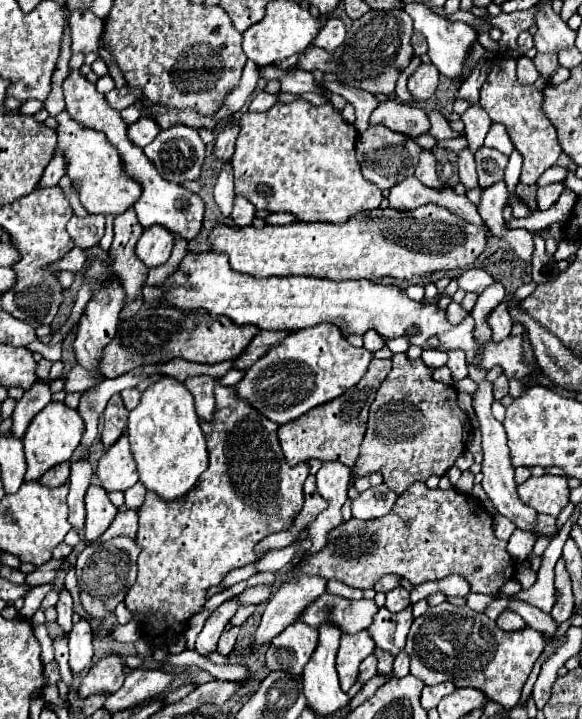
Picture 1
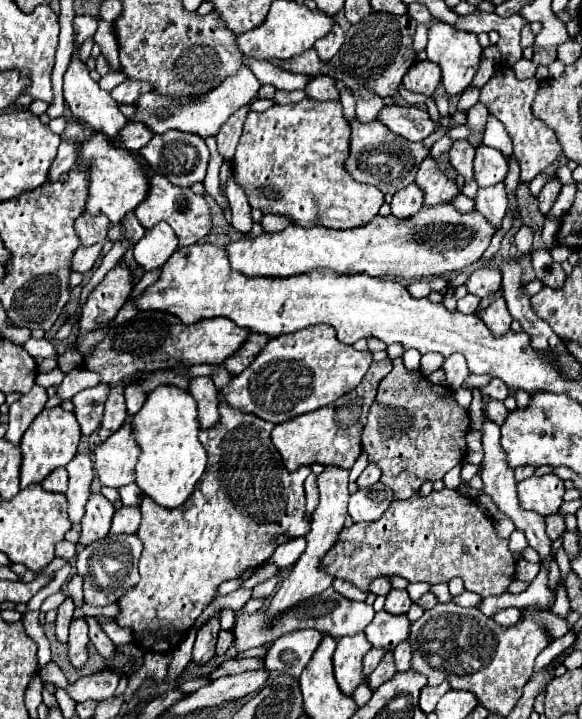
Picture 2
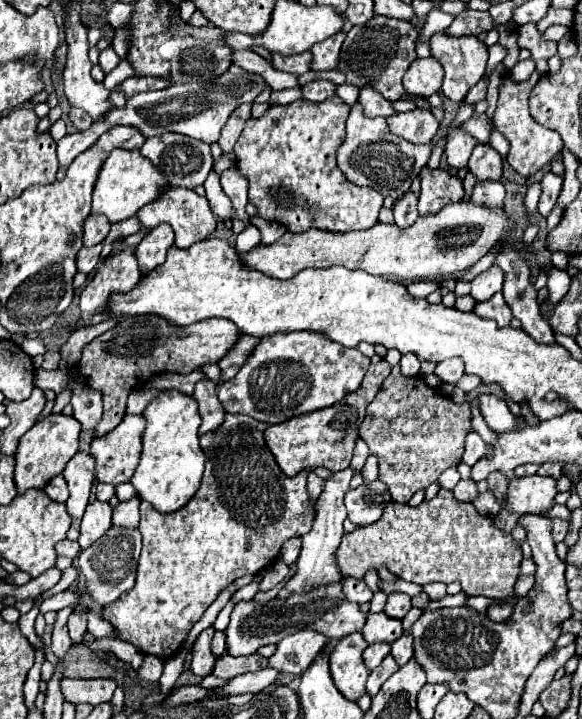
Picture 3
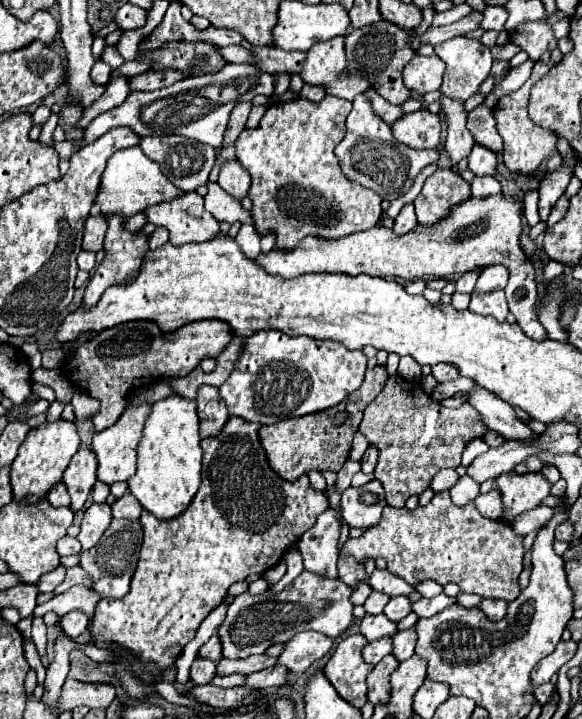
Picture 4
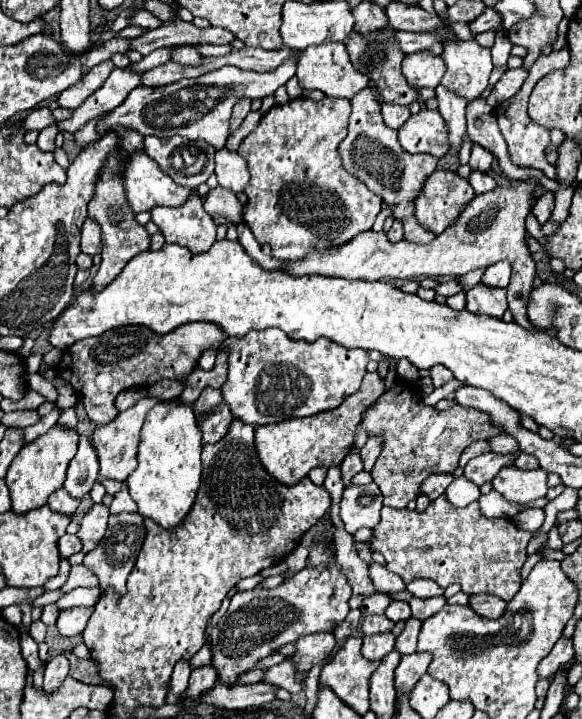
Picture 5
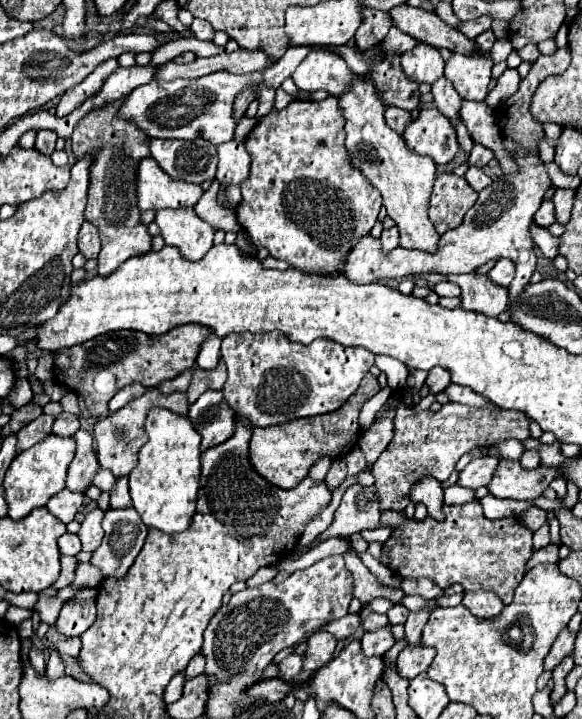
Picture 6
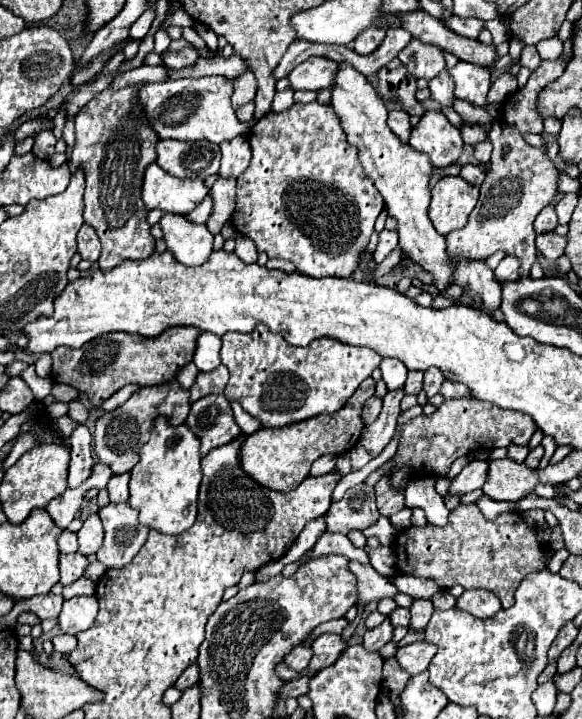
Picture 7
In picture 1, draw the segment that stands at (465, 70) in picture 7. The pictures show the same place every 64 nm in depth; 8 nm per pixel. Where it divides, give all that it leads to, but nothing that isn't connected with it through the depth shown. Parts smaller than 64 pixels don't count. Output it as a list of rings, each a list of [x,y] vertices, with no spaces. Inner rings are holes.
[[[406,4],[404,10],[412,16],[414,30],[424,34],[424,38],[428,42],[430,62],[440,70],[440,74],[444,74],[452,82],[456,82],[456,84],[462,82],[464,80],[464,64],[468,60],[472,46],[476,44],[476,36],[478,36],[476,30],[464,22],[450,22],[450,20],[434,14],[426,4]]]

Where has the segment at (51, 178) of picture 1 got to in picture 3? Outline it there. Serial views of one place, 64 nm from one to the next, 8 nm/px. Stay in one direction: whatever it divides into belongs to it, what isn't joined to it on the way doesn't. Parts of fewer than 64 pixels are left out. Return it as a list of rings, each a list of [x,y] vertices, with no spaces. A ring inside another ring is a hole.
[[[232,64],[224,74],[216,76],[208,82],[190,82],[190,84],[172,84],[164,90],[142,92],[126,100],[124,108],[112,108],[106,116],[98,118],[88,130],[78,134],[68,134],[56,142],[58,146],[58,162],[60,166],[70,166],[76,154],[90,148],[96,138],[108,132],[112,126],[134,126],[144,136],[160,136],[166,132],[184,134],[206,144],[214,144],[220,138],[220,130],[224,128],[228,116],[244,102],[254,102],[254,98],[266,88],[266,82],[260,74],[252,74],[236,64]]]

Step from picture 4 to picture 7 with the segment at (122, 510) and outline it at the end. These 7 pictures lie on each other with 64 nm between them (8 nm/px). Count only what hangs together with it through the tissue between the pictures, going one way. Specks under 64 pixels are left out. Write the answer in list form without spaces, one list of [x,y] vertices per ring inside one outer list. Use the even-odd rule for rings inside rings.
[[[114,474],[110,480],[108,480],[108,494],[110,494],[110,502],[126,502],[128,500],[128,480],[130,480],[130,474]]]

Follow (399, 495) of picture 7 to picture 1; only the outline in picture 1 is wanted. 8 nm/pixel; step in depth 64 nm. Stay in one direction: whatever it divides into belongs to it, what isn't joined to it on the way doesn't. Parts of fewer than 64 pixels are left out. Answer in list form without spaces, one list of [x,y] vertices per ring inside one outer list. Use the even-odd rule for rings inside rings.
[[[406,354],[392,356],[392,370],[378,388],[376,402],[370,406],[370,418],[366,436],[360,446],[360,458],[352,472],[364,476],[366,472],[380,472],[384,484],[388,484],[396,494],[402,494],[414,482],[424,482],[430,476],[444,476],[456,462],[458,454],[464,452],[464,442],[472,430],[468,414],[458,406],[456,388],[432,380],[432,368],[426,368],[422,360],[408,360]]]

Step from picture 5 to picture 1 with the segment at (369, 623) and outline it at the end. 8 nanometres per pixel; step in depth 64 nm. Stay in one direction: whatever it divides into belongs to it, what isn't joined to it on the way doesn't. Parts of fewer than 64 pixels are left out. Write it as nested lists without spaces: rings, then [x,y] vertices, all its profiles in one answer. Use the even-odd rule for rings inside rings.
[[[408,606],[406,610],[398,614],[392,614],[386,608],[380,608],[372,624],[368,626],[368,634],[378,648],[388,650],[392,656],[396,656],[398,650],[402,650],[406,644],[406,636],[408,636],[412,620],[414,620],[412,606]]]

